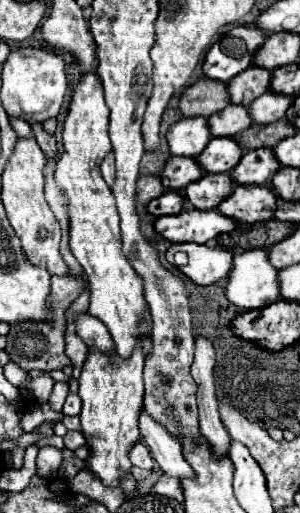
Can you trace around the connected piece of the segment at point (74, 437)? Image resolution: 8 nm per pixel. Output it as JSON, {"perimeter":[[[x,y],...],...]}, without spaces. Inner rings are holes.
{"perimeter":[[[68,431],[63,440],[65,447],[71,450],[76,450],[86,444],[85,438],[77,431]]]}

